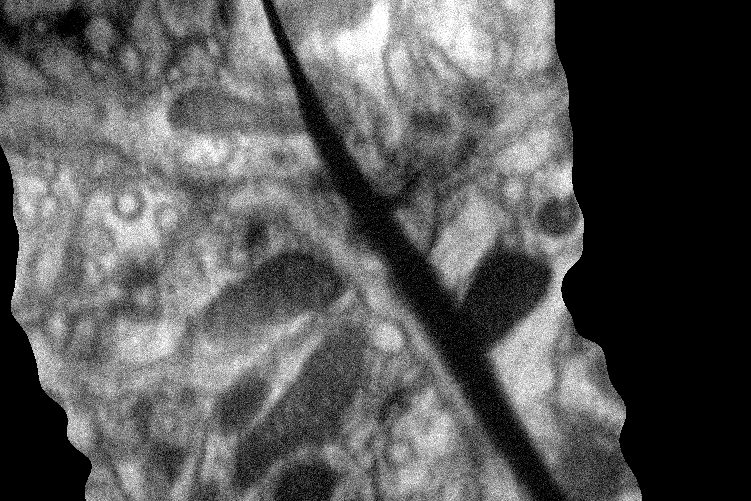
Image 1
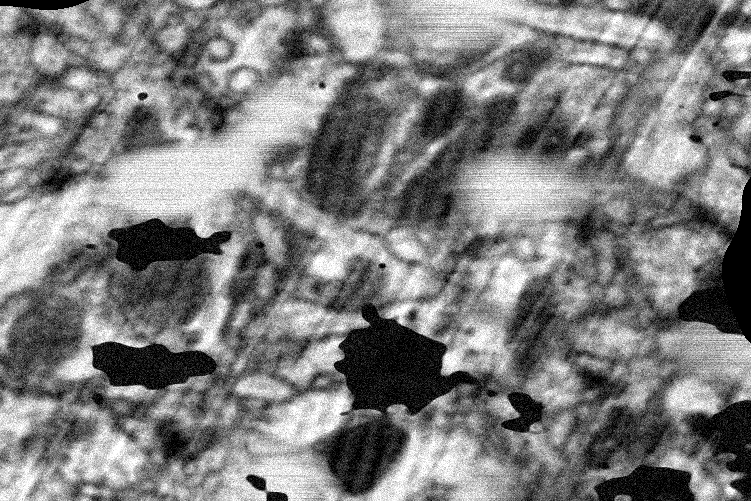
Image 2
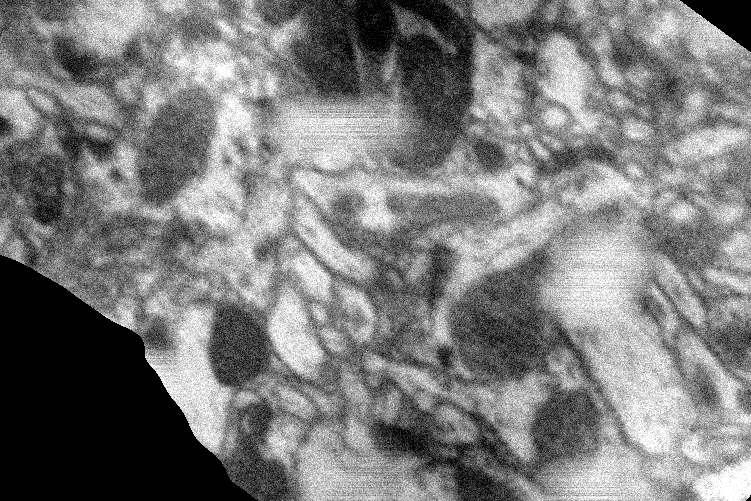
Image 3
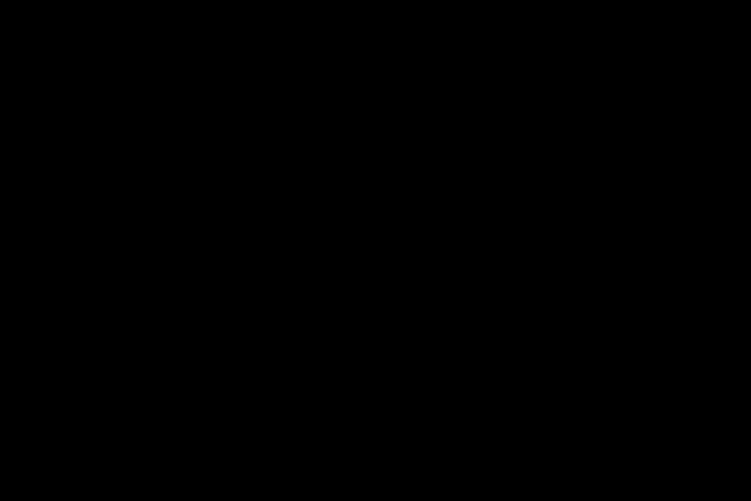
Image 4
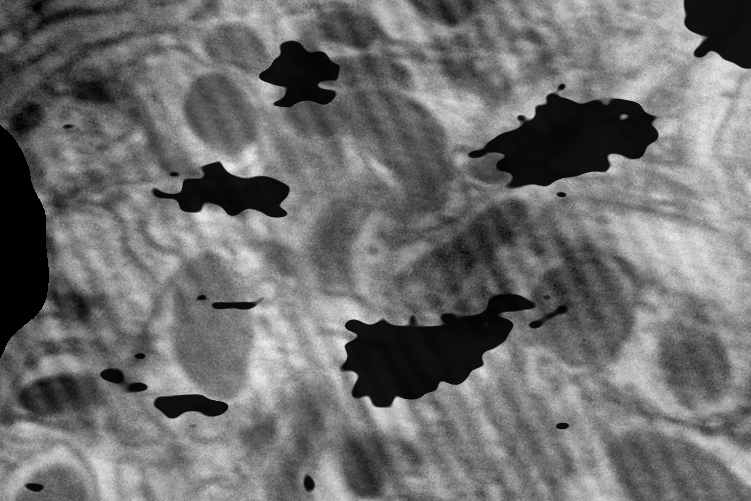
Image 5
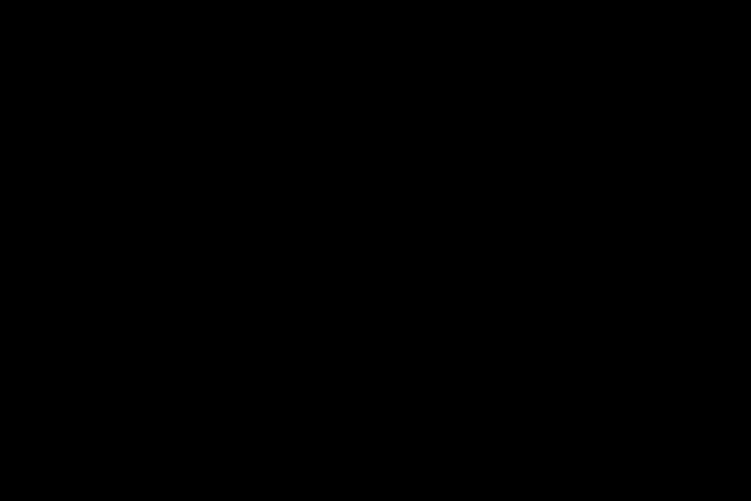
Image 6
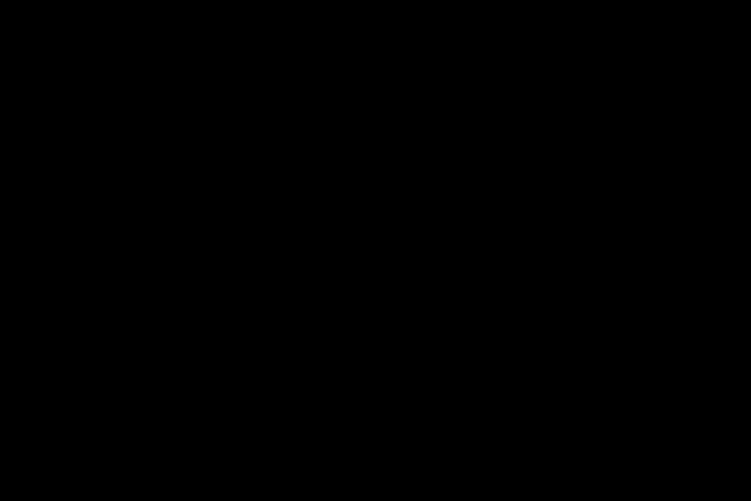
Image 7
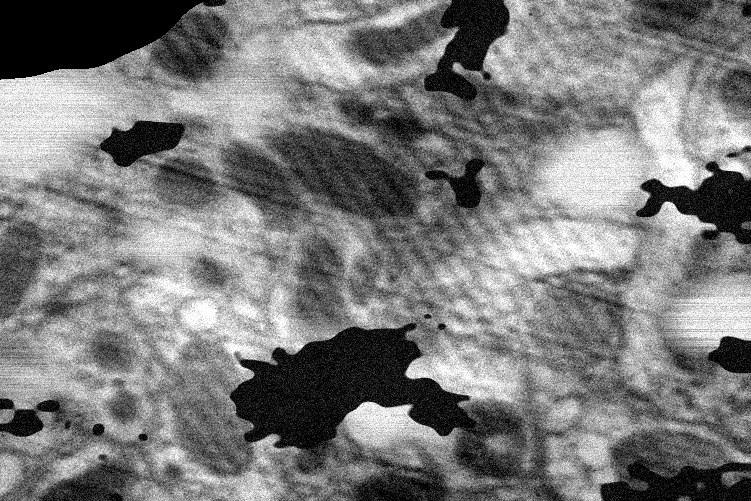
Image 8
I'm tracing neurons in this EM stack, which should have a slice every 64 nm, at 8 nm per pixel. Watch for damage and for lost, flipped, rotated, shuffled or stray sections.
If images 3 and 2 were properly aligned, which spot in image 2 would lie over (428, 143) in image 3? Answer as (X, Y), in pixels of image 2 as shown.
(331, 176)

